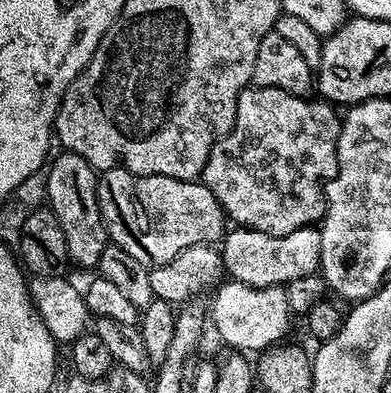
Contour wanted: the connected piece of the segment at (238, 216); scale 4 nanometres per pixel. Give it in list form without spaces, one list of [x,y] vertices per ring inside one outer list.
[[[253,84],[238,94],[236,120],[229,134],[215,142],[204,164],[200,181],[222,205],[227,219],[272,236],[284,236],[311,224],[321,223],[326,216],[326,186],[338,177],[338,137],[342,131],[340,114],[325,100],[292,96],[280,88]]]

